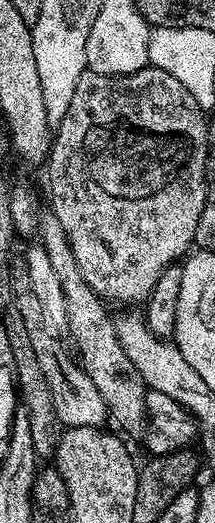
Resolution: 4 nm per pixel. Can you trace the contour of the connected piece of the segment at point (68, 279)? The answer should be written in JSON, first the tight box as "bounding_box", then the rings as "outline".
{"bounding_box":[39,210,148,436],"outline":[[[51,210],[41,213],[41,227],[39,229],[40,247],[47,250],[47,258],[51,258],[51,266],[63,289],[63,299],[67,305],[68,335],[71,334],[79,354],[79,363],[99,394],[103,396],[109,408],[109,415],[113,422],[117,422],[127,433],[138,436],[146,425],[146,394],[148,389],[142,380],[142,375],[135,370],[131,360],[127,358],[123,348],[119,345],[116,323],[103,309],[104,301],[96,296],[87,286],[87,278],[79,274],[79,262],[75,262],[75,254],[63,226],[59,226],[59,218]]]}

